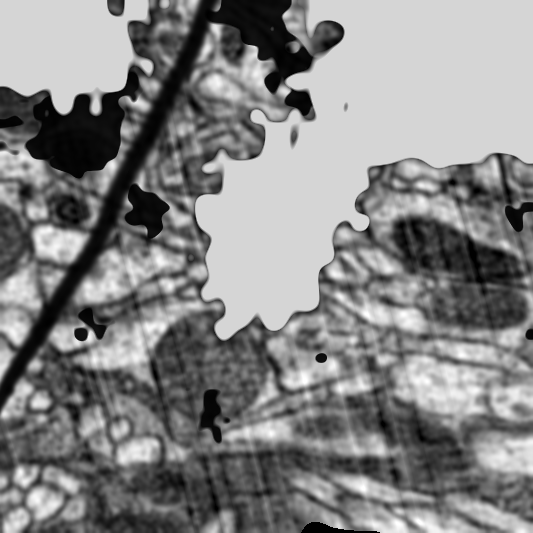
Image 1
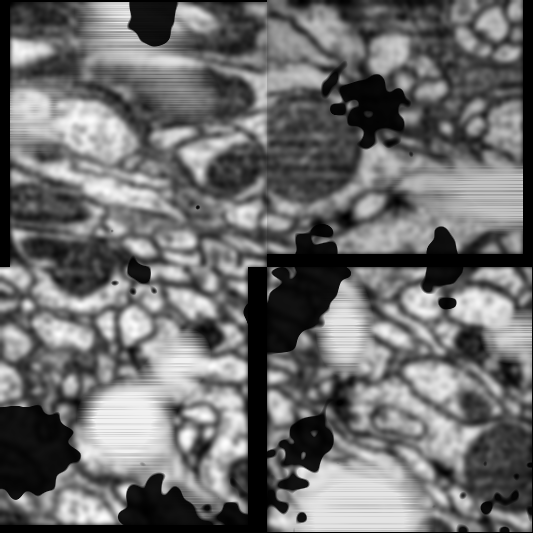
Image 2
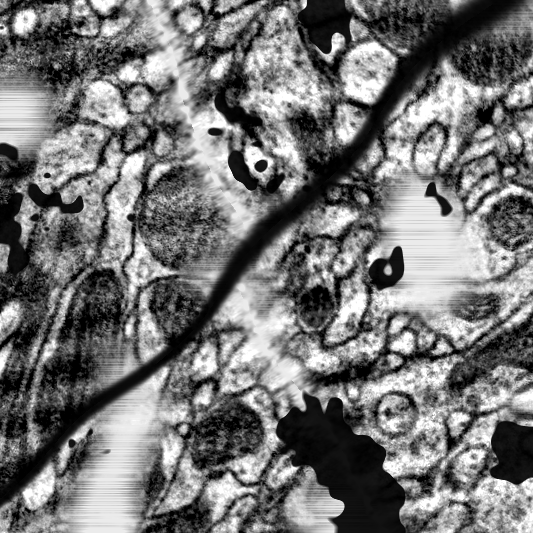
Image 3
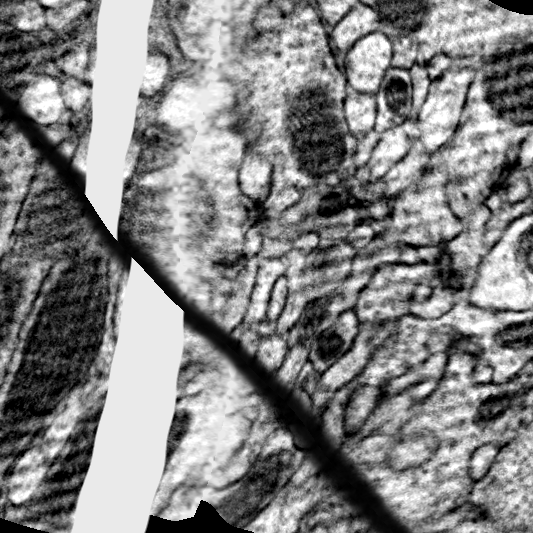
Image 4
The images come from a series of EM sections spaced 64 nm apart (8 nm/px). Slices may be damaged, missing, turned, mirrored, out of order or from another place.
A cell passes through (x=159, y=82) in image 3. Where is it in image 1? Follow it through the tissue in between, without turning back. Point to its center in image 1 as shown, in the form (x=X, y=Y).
(x=93, y=416)

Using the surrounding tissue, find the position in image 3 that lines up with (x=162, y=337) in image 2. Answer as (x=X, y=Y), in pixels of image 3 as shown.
(x=309, y=350)

